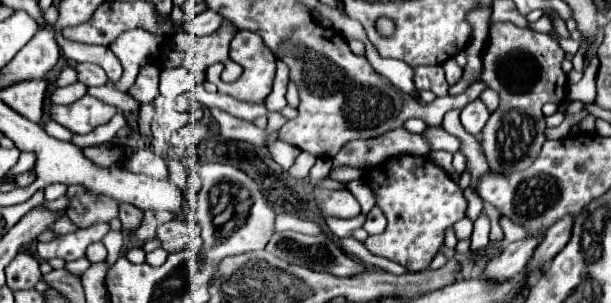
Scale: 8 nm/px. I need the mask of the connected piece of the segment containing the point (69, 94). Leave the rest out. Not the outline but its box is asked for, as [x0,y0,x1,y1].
[50,82,86,104]

